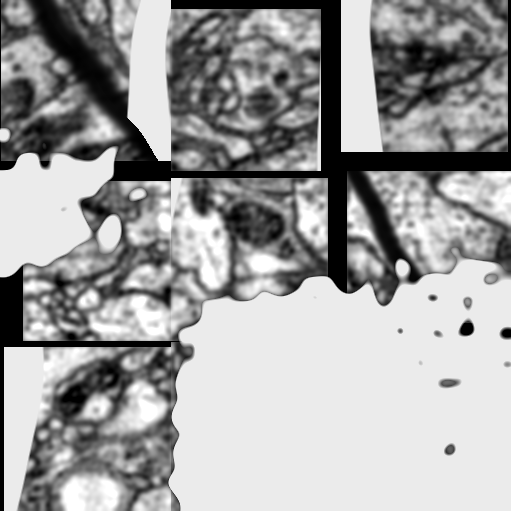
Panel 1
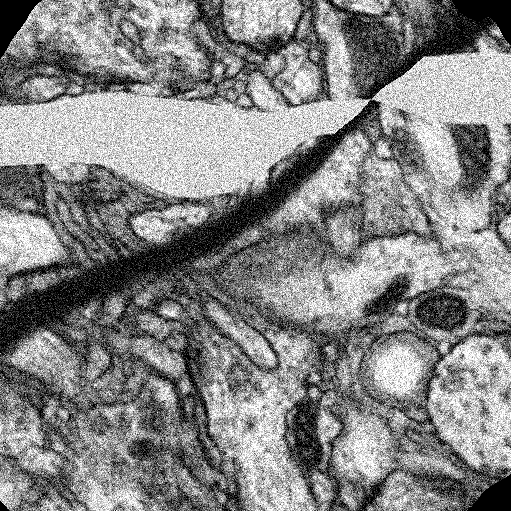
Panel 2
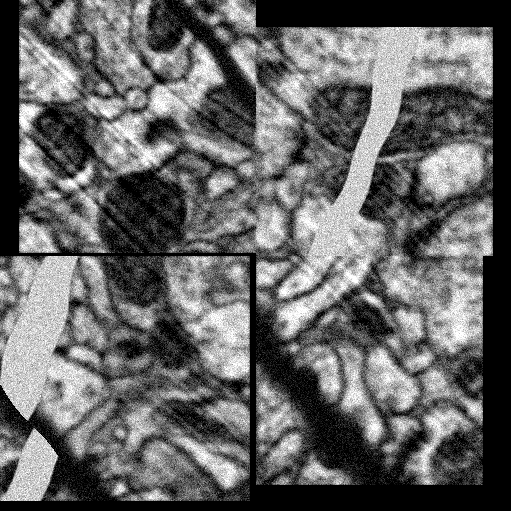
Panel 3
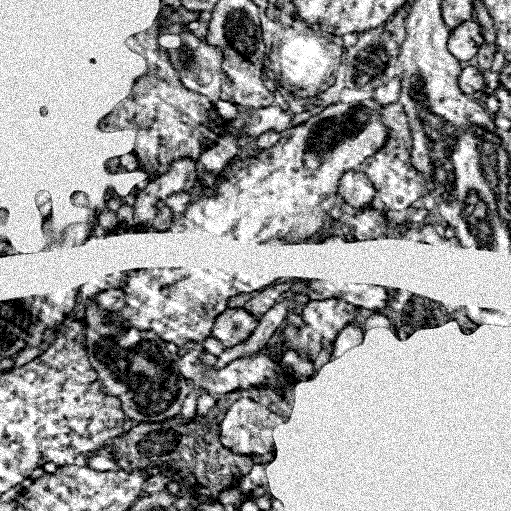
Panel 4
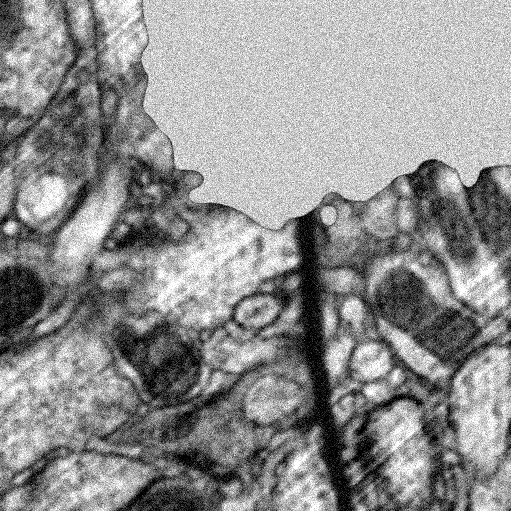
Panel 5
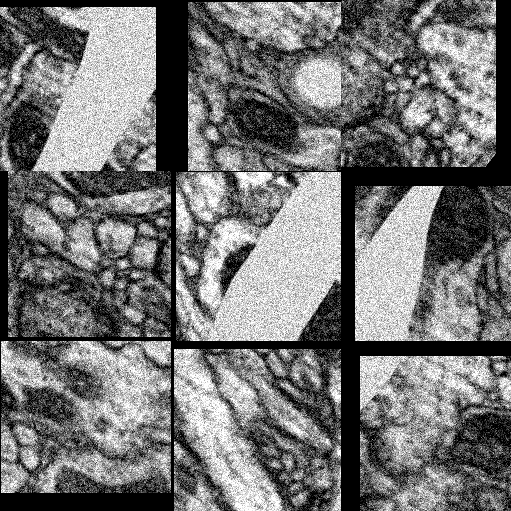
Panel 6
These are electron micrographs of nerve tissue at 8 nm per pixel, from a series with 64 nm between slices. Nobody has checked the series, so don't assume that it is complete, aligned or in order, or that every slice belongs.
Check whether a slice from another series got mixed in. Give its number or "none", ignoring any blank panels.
3

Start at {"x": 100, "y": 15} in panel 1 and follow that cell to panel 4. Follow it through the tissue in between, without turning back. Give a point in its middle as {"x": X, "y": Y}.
{"x": 356, "y": 188}

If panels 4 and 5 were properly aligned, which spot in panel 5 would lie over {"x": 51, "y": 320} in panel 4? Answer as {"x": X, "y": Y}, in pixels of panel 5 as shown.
{"x": 63, "y": 296}

